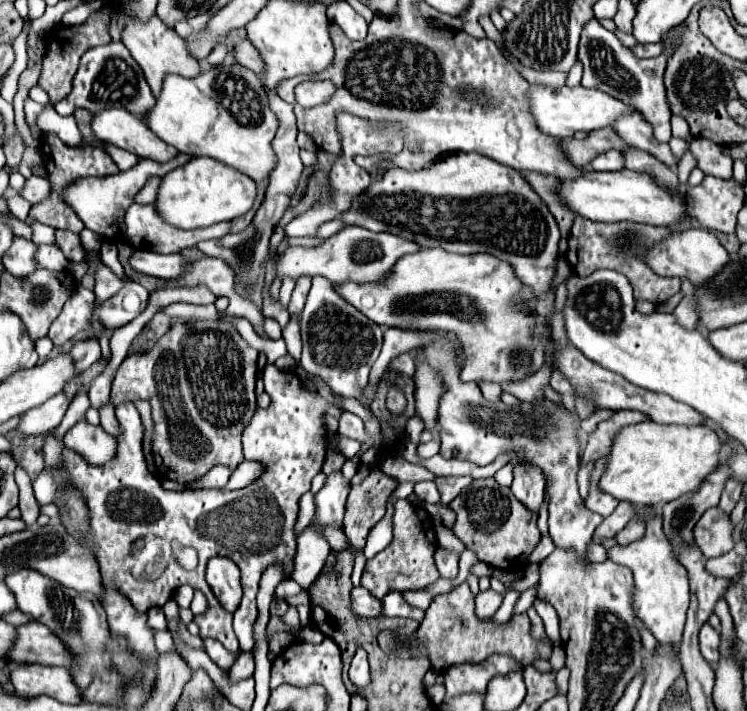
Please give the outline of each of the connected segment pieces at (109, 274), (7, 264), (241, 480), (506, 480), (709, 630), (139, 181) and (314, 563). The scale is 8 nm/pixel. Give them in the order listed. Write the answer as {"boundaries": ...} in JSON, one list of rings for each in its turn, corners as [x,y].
{"boundaries":[[[[98,264],[96,270],[94,270],[94,294],[96,294],[96,302],[94,306],[102,306],[102,302],[110,300],[126,282],[130,282],[132,278],[130,276],[116,276],[106,264]]],[[[16,236],[14,244],[10,246],[10,250],[4,254],[4,268],[16,276],[16,278],[26,278],[30,276],[38,266],[36,266],[36,250],[38,246],[26,238]]],[[[242,462],[234,474],[230,476],[228,484],[224,486],[224,490],[240,490],[240,488],[246,488],[248,484],[252,484],[256,480],[256,476],[260,476],[262,472],[262,466],[256,464],[256,462]]],[[[506,464],[504,468],[500,468],[496,474],[494,474],[496,482],[502,484],[502,486],[512,486],[512,480],[514,480],[514,474],[512,474],[512,464]]],[[[704,624],[700,630],[700,652],[708,662],[718,662],[720,658],[720,632],[714,630],[710,624]]],[[[178,154],[176,158],[168,160],[168,162],[156,162],[156,160],[148,160],[148,158],[140,158],[136,166],[132,166],[128,172],[120,172],[114,176],[106,176],[106,178],[80,178],[72,184],[68,184],[62,190],[62,198],[64,202],[78,214],[78,218],[84,222],[84,226],[96,234],[100,234],[102,238],[110,240],[114,236],[120,236],[122,232],[122,220],[124,220],[124,212],[126,208],[132,204],[134,194],[152,178],[152,176],[166,176],[166,172],[190,162],[192,156],[188,154]]],[[[306,528],[302,536],[298,536],[298,548],[296,548],[294,568],[290,578],[296,580],[304,590],[308,590],[322,571],[328,554],[330,554],[328,542],[324,542],[322,536]]]]}

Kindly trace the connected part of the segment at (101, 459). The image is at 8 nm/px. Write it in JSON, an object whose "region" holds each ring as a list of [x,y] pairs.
{"region":[[[88,422],[74,424],[64,434],[64,444],[78,454],[82,454],[90,464],[106,464],[114,456],[116,442],[114,436],[104,432],[104,428],[92,426]]]}

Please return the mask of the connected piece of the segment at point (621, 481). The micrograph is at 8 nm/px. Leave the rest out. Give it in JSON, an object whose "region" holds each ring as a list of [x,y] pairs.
{"region":[[[650,420],[632,424],[614,436],[598,488],[634,506],[662,506],[698,488],[700,482],[720,464],[720,448],[722,444],[716,432],[704,424],[660,426]]]}

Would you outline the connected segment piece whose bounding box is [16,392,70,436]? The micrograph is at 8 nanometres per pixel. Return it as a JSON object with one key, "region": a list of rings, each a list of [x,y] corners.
{"region":[[[62,392],[52,396],[44,404],[40,404],[40,406],[28,410],[26,414],[22,414],[20,422],[16,426],[16,432],[20,436],[40,436],[40,434],[54,430],[62,422],[68,404],[70,402],[66,400],[66,396]]]}

